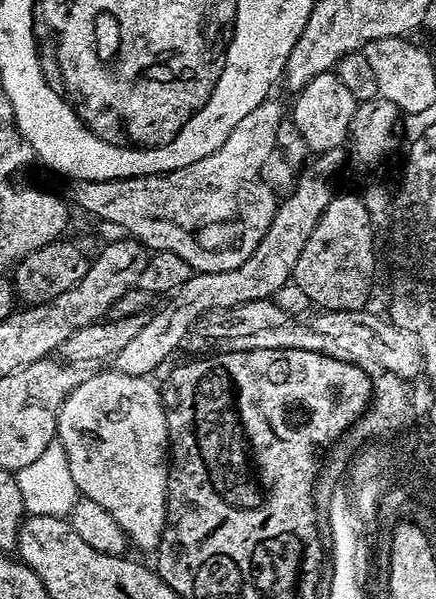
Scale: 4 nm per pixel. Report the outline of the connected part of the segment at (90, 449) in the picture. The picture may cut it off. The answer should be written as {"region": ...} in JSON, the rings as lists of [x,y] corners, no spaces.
{"region":[[[115,369],[104,371],[101,375],[89,374],[65,397],[64,404],[60,406],[60,415],[56,418],[58,442],[66,449],[66,457],[70,461],[70,477],[74,477],[77,492],[90,501],[96,501],[98,505],[102,505],[125,532],[127,542],[132,547],[141,547],[148,553],[155,552],[156,548],[160,546],[160,538],[164,532],[164,522],[168,519],[168,468],[170,466],[170,444],[164,403],[160,399],[160,387],[157,384],[152,384],[152,381],[151,378],[143,375],[127,375]]]}

